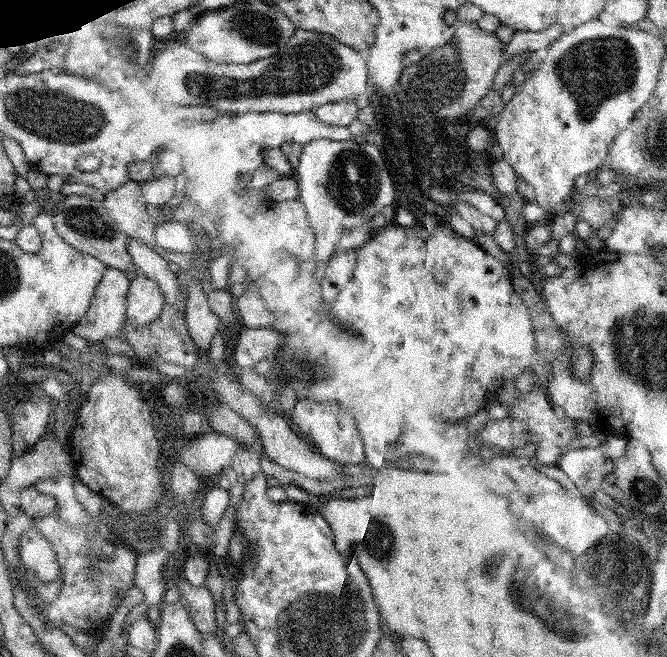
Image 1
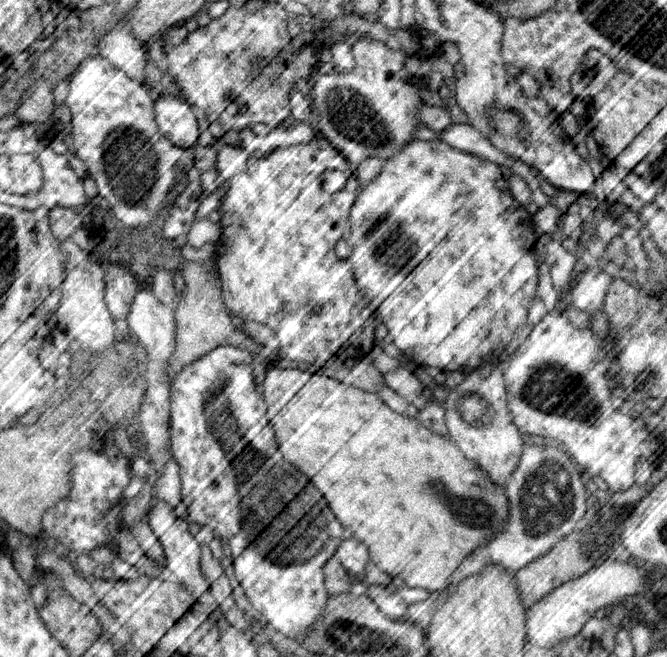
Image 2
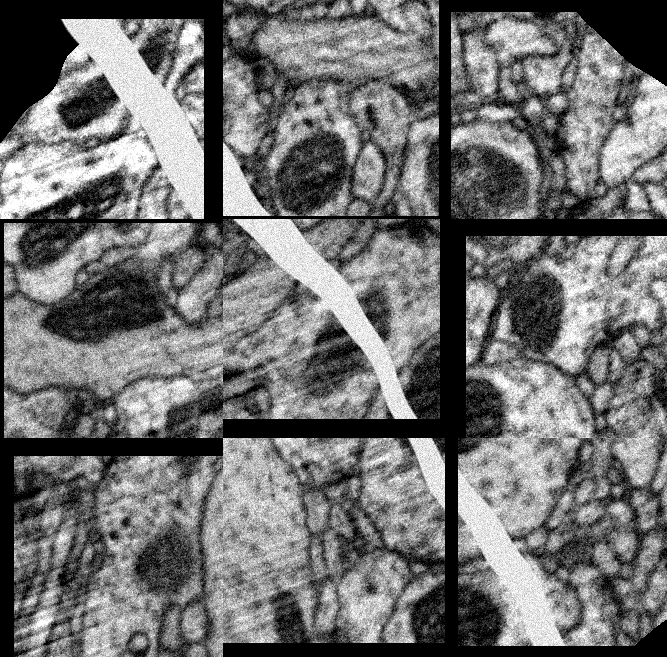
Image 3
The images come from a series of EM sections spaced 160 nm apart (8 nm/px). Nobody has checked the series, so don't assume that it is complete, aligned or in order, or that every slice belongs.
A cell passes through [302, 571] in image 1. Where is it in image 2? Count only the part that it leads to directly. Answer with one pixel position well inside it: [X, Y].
[233, 478]

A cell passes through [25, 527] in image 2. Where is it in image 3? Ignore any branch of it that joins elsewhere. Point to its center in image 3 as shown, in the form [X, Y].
[118, 328]

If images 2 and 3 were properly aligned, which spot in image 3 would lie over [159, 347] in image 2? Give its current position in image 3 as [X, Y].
[183, 344]

